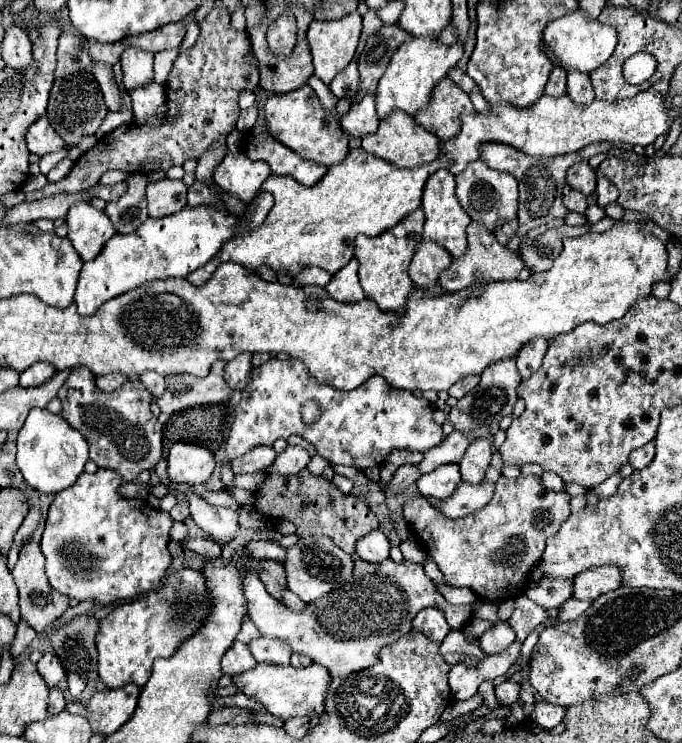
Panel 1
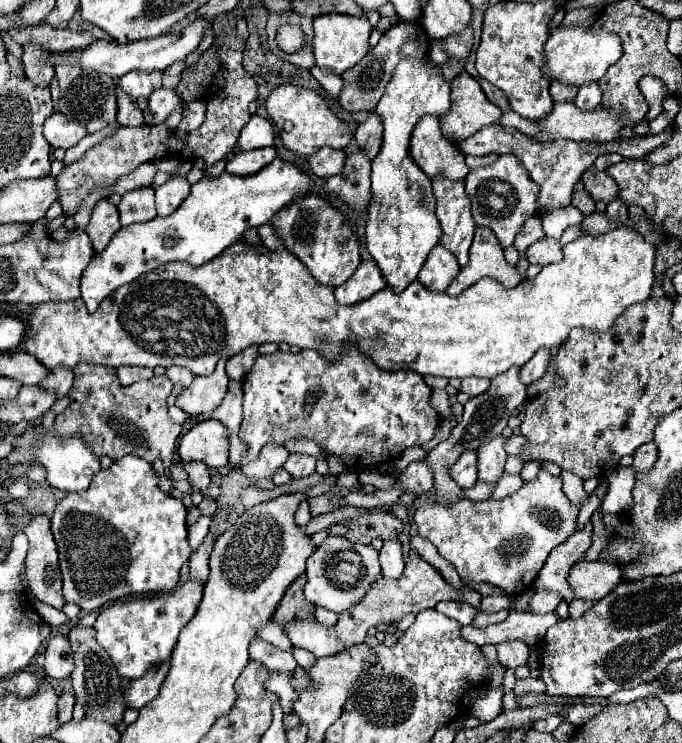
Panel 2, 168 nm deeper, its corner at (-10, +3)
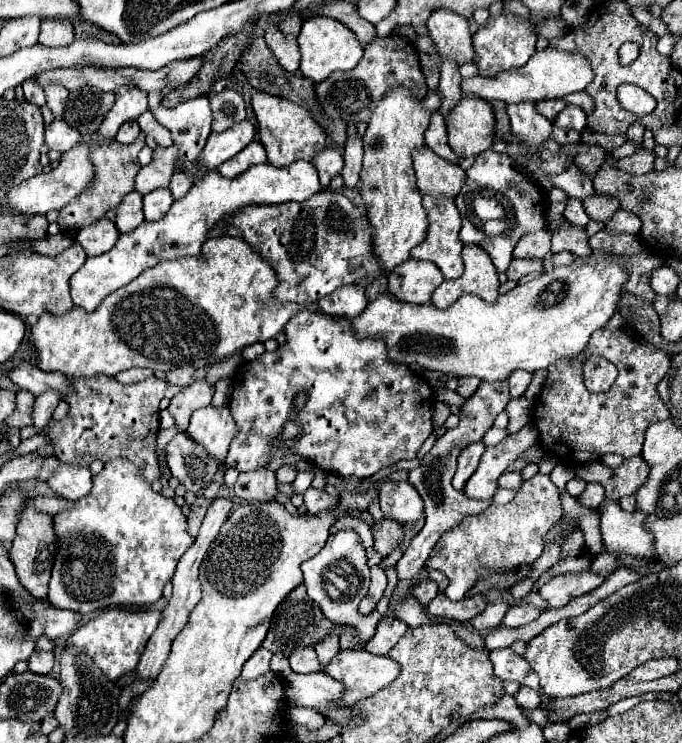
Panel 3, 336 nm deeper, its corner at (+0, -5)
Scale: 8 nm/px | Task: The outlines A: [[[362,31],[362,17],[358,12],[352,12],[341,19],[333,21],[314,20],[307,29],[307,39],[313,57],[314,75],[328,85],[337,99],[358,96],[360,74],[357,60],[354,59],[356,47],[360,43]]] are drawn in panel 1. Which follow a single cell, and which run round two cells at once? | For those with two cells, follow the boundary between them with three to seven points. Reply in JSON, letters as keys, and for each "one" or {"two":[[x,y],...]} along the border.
{"A":{"two":[[353,57],[341,71],[329,85]]}}

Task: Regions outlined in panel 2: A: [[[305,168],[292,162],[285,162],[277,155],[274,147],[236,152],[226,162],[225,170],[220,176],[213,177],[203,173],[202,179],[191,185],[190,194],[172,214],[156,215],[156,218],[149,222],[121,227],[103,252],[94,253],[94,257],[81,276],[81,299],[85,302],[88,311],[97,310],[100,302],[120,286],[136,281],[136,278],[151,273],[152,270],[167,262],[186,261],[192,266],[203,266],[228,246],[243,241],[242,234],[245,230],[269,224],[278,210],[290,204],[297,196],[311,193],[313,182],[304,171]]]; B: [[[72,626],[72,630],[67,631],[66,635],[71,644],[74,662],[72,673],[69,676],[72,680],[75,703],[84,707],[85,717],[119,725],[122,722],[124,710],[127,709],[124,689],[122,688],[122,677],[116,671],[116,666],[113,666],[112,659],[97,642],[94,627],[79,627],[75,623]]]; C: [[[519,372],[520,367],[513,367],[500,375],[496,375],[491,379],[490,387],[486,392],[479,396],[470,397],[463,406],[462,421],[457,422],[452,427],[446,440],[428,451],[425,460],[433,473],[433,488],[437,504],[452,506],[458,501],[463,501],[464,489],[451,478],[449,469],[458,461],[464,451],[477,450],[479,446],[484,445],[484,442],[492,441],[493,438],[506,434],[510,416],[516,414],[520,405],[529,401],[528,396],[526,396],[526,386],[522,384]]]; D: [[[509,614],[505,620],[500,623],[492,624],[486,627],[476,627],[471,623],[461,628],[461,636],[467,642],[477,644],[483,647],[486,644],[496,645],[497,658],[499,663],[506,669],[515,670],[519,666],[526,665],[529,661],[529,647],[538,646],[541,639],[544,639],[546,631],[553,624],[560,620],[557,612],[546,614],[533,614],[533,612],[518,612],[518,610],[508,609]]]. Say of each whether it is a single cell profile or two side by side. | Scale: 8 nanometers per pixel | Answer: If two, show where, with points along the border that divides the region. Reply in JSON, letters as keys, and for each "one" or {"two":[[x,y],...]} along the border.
{"A":{"two":[[277,157],[274,157],[266,165],[250,175],[236,175],[225,170]]},"B":"one","C":"one","D":{"two":[[496,645],[506,640],[519,639],[529,646]]}}

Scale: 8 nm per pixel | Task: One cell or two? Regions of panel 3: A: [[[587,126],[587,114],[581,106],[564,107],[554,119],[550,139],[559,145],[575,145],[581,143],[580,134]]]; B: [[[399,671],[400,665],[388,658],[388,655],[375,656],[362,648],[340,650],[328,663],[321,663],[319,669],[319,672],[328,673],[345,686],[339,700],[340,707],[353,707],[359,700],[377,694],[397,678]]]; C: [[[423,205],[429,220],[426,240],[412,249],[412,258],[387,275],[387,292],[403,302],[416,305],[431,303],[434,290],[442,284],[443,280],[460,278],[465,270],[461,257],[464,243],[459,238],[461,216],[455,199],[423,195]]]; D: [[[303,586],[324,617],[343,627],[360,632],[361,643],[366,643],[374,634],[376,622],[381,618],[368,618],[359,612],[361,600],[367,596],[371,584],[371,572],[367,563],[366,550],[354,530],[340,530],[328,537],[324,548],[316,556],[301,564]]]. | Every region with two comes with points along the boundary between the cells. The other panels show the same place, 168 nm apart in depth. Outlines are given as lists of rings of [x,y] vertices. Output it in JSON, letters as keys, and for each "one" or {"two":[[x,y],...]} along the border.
{"A":{"two":[[553,125],[556,124],[559,127],[570,128],[580,132]]},"B":"one","C":{"two":[[412,258],[430,261],[445,278]]},"D":"one"}

